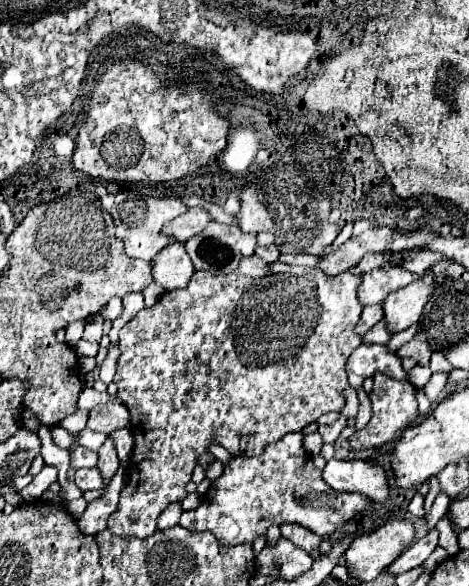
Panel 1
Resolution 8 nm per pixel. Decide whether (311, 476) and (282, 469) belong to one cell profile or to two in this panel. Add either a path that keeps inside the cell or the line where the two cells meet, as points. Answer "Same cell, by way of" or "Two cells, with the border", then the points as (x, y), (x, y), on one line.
Same cell, by way of (308, 481)

